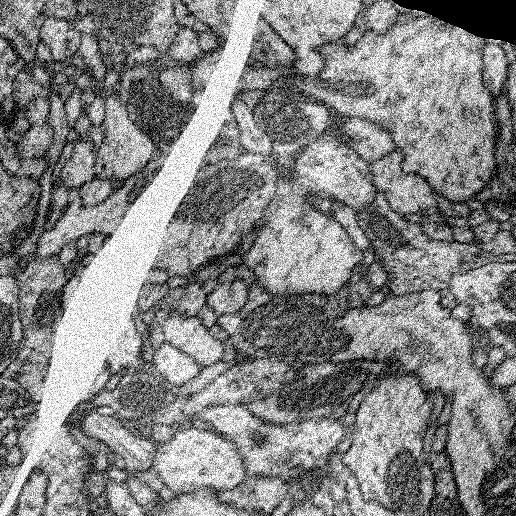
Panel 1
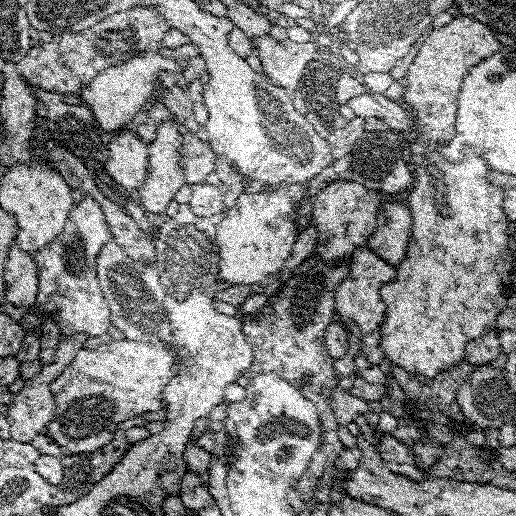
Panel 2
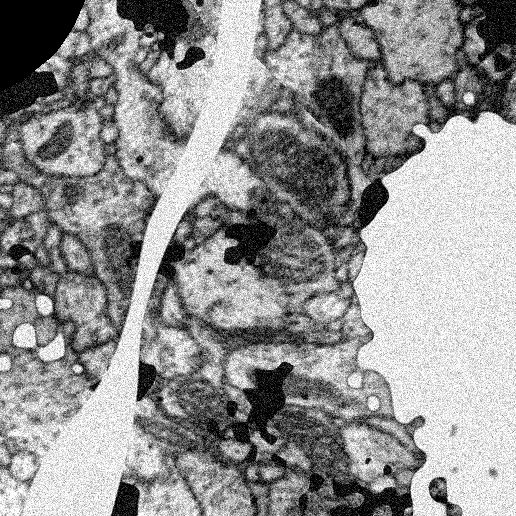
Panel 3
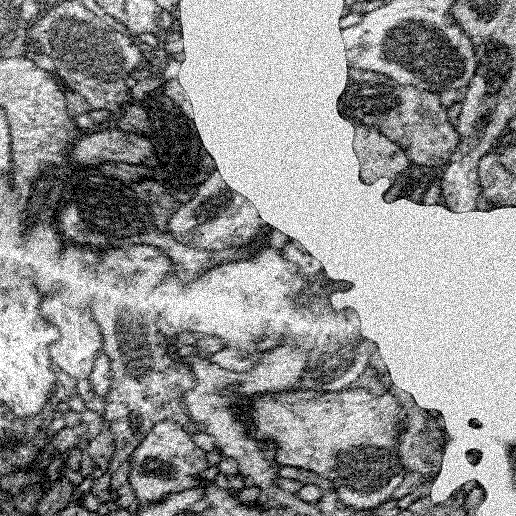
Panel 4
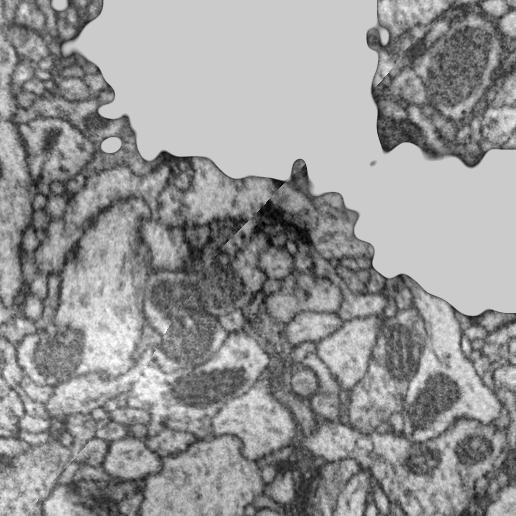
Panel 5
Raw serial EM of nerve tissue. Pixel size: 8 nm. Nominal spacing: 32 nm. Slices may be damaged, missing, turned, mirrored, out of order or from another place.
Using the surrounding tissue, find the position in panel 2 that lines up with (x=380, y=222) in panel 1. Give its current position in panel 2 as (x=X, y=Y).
(x=313, y=286)

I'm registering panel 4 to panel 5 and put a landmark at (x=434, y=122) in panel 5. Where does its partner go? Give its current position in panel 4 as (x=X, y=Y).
(x=143, y=77)

